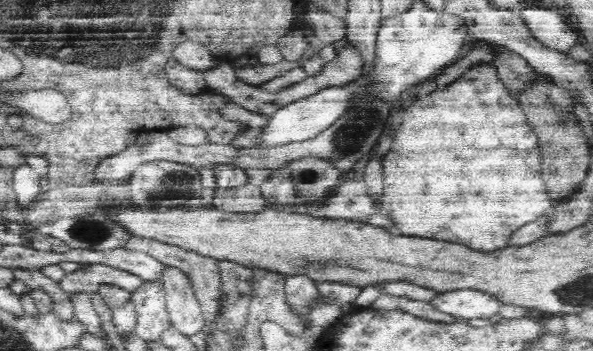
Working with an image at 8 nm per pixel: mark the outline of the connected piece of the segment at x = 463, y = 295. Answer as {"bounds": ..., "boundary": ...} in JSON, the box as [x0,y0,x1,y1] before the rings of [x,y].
{"bounds":[427,290,502,320],"boundary":[[[460,290],[441,292],[434,294],[427,303],[436,312],[442,312],[442,314],[448,314],[456,319],[466,320],[469,318],[489,318],[490,316],[498,313],[498,308],[502,306],[502,302],[494,300],[489,294],[478,292],[476,290]]]}

